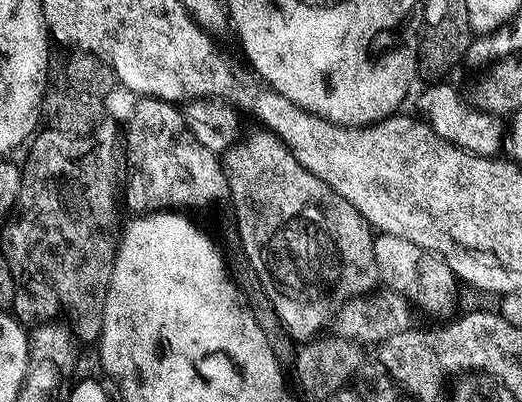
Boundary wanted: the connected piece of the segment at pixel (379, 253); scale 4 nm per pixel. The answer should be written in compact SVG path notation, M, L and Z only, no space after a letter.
M379 234L373 244L373 256L377 260L379 282L402 301L404 298L405 301L412 302L417 309L424 310L435 318L443 318L439 320L450 319L456 313L456 276L450 270L449 264L424 243L405 240L392 234Z

